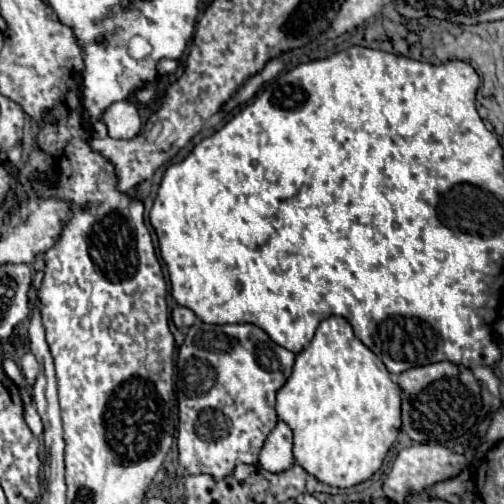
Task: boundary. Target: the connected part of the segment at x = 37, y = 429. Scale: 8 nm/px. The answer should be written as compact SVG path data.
M32 403L26 405L24 417L26 417L26 423L28 423L30 431L32 431L36 437L40 437L42 431L44 431L44 425L42 425L42 419L40 419L40 415L38 415L38 411L36 411L36 407L34 407Z

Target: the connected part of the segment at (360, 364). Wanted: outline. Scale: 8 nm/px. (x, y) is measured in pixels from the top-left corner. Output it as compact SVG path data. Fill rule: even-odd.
M340 317L324 319L312 343L296 355L292 375L276 395L276 413L294 433L294 457L318 481L352 487L370 479L402 425L402 389L390 379L386 365L354 337Z

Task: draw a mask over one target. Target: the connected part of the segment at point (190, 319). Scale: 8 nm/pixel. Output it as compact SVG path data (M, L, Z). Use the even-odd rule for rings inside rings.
M176 307L172 311L172 321L174 321L174 325L178 329L186 329L186 327L190 327L196 321L196 315L188 307Z

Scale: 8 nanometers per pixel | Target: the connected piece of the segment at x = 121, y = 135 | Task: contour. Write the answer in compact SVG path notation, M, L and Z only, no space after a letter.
M132 101L112 103L102 113L102 121L108 127L108 135L114 139L132 139L142 127L138 107Z

